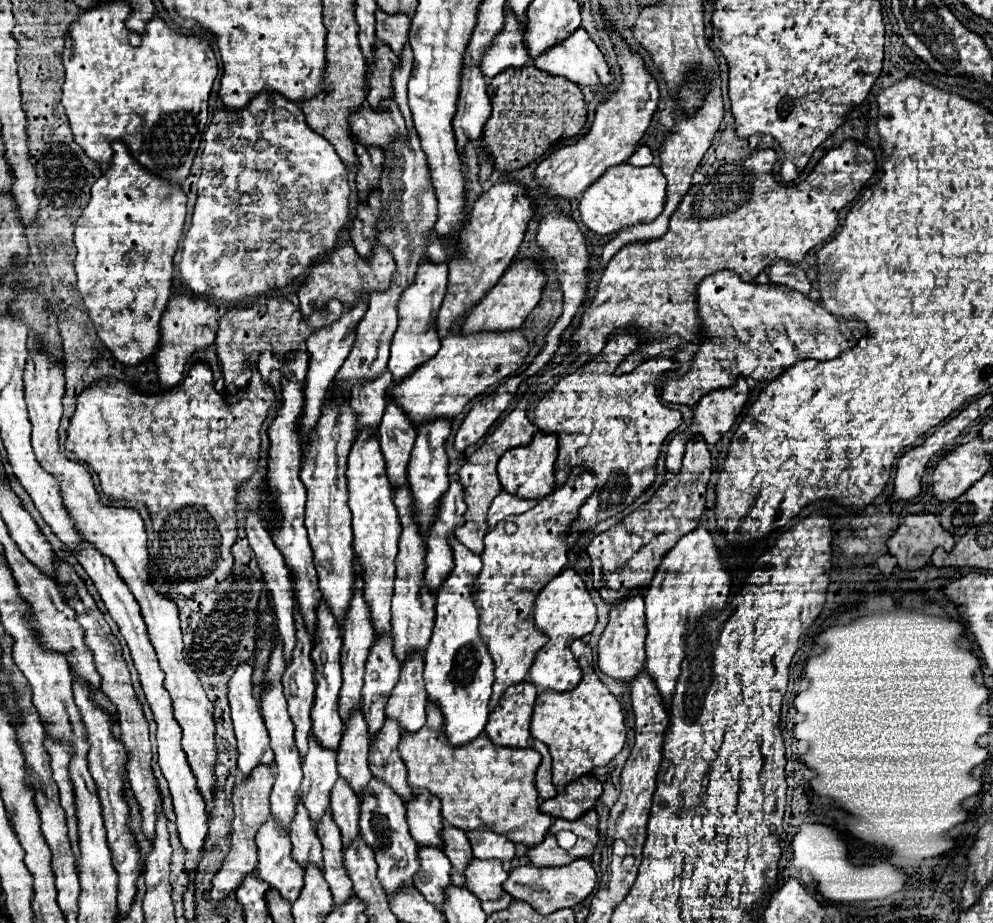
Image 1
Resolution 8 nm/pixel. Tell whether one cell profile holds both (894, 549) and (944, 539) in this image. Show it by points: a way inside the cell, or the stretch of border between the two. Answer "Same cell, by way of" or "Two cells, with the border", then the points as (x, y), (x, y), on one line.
Same cell, by way of (894, 542)

